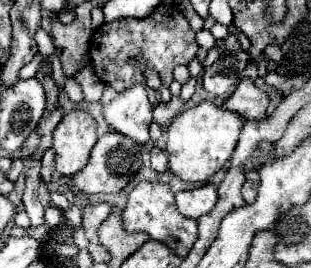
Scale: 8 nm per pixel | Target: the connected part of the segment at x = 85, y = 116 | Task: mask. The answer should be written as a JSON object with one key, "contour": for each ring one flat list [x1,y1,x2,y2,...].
{"contour":[[71,111,53,131,55,169,59,175,73,175,89,163,89,153,97,141,97,123,87,111]]}

